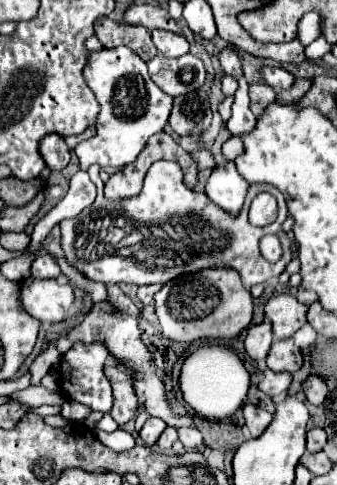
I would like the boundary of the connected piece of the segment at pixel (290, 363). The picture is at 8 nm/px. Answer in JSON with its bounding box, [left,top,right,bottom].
[267,338,303,372]

